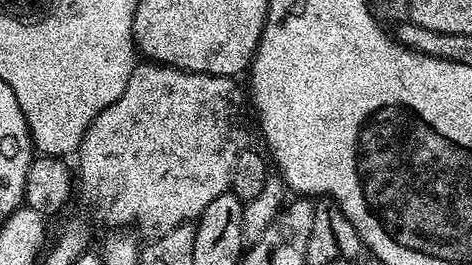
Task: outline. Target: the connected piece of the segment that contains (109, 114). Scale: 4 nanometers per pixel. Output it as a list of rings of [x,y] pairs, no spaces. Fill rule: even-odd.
[[[153,62],[139,63],[128,78],[128,86],[124,86],[124,94],[120,94],[120,98],[116,98],[116,102],[112,102],[112,106],[100,110],[100,114],[96,114],[96,118],[88,126],[76,153],[76,159],[78,159],[76,172],[80,177],[80,192],[82,188],[82,196],[86,199],[86,208],[90,211],[91,218],[96,223],[110,228],[106,230],[126,230],[129,229],[126,228],[129,224],[135,224],[139,232],[137,235],[139,237],[141,237],[140,235],[146,236],[145,238],[163,236],[168,234],[168,230],[176,230],[176,226],[197,221],[204,206],[208,206],[208,202],[212,202],[212,198],[224,194],[229,189],[232,166],[236,162],[238,153],[244,148],[244,144],[242,144],[242,100],[244,104],[244,96],[243,93],[242,96],[238,93],[238,88],[234,84],[237,83],[229,76],[183,72],[180,68],[168,68],[165,64]]]

